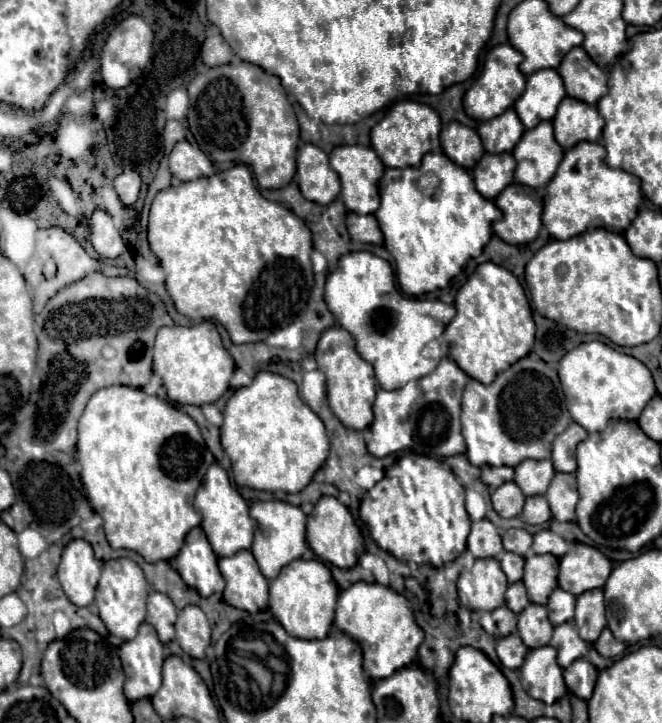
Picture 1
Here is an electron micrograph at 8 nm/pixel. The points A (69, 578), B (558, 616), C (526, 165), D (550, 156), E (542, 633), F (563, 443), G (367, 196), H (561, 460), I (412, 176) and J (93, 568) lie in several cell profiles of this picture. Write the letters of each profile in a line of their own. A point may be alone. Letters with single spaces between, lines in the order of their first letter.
A J
B
C D
E
F H
G
I

